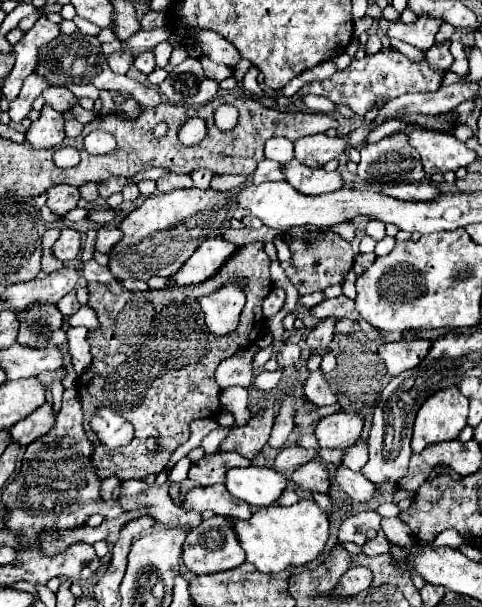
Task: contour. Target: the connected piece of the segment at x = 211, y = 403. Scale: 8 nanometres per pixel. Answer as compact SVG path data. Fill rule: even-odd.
M261 241L241 245L231 259L241 261L241 269L219 269L219 273L201 285L175 285L161 291L125 291L117 279L87 285L89 305L99 317L99 327L87 335L93 363L79 375L77 393L85 411L85 431L97 447L93 459L97 461L97 469L101 469L101 477L121 473L121 465L149 465L149 469L163 469L171 453L189 439L189 423L197 417L215 417L219 413L221 389L215 383L213 373L223 359L231 357L239 347L255 343L263 333L265 319L261 315L261 299L263 289L265 295L271 289L269 269L253 269L253 265L257 267L261 263L267 263L267 267L271 265ZM235 273L253 279L253 315L241 315L239 327L233 333L217 337L205 329L199 297L217 289ZM101 407L113 409L133 425L135 435L129 445L107 449L91 431L89 421ZM147 437L159 437L163 451L147 451Z

